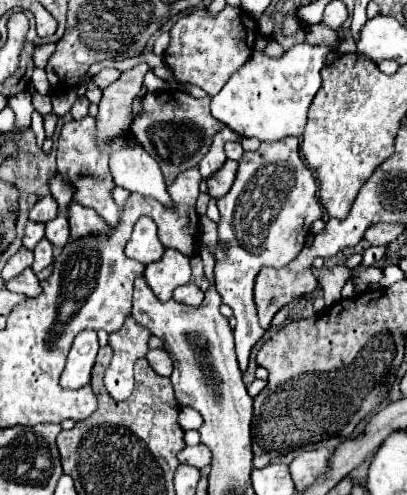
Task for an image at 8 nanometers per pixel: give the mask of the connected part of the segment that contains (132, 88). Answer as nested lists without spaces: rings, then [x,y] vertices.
[[[137,65],[125,73],[121,73],[121,77],[111,83],[107,89],[103,89],[103,97],[99,103],[99,113],[97,113],[97,121],[99,121],[99,131],[97,137],[115,137],[115,133],[121,133],[127,127],[127,117],[131,113],[131,101],[133,97],[137,97],[141,93],[143,87],[143,77],[149,71],[149,67]]]

